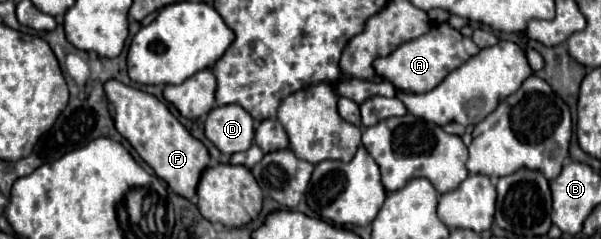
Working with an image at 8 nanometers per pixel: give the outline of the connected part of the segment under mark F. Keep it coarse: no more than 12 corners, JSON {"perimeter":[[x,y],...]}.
{"perimeter":[[106,81],[118,133],[186,199],[208,149],[154,95]]}

